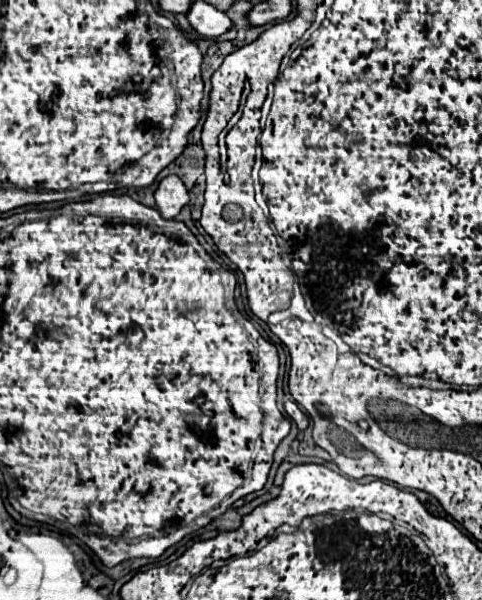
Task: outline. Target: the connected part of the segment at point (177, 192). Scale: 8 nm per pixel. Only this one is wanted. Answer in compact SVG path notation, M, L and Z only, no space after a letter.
M170 174L164 180L160 180L154 192L154 200L156 200L156 208L160 210L162 218L174 218L178 216L182 206L188 204L190 198L188 198L188 190L184 182L176 174Z

